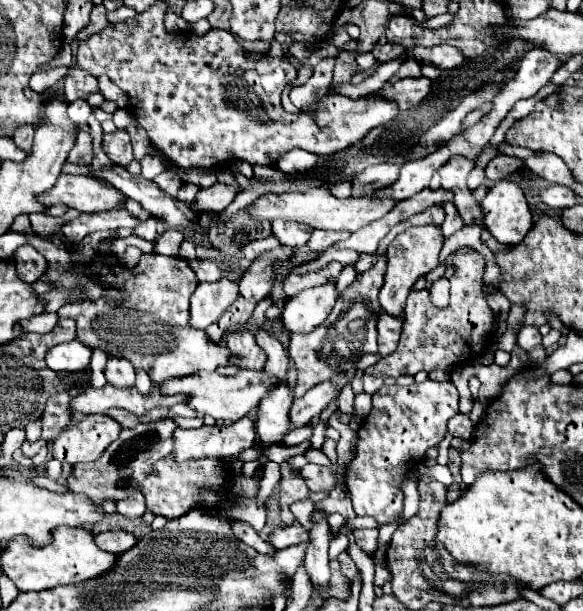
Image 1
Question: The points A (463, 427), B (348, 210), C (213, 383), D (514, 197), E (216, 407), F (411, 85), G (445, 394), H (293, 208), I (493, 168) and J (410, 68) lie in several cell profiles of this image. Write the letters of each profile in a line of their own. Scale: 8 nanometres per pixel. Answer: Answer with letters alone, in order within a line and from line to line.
A
B H
C E
D
F
G
I
J

